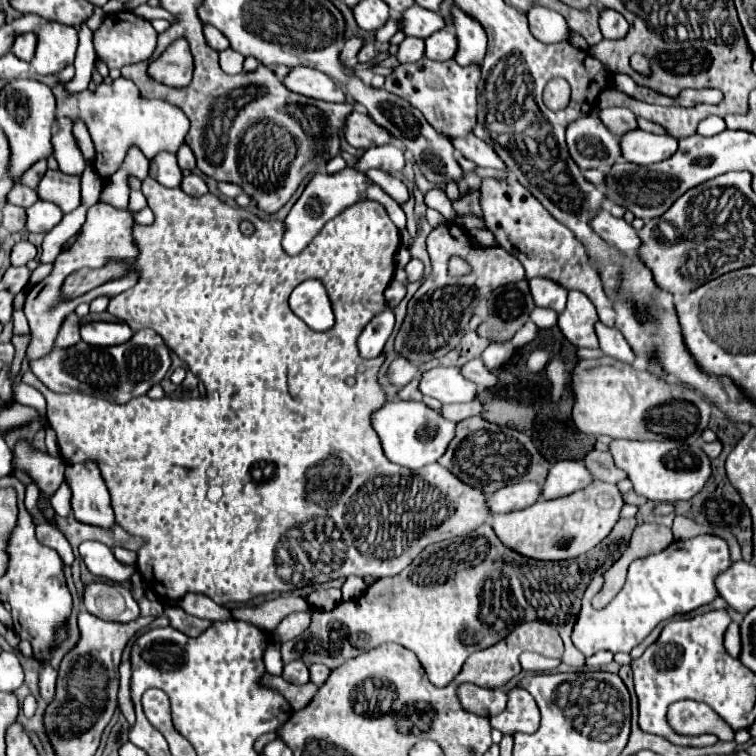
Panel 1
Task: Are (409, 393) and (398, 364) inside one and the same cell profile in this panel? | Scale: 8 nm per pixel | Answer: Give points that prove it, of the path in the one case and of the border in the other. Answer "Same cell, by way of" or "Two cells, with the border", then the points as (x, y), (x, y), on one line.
Two cells, with the border (401, 388), (403, 388), (405, 385), (408, 385), (416, 376), (421, 375)

